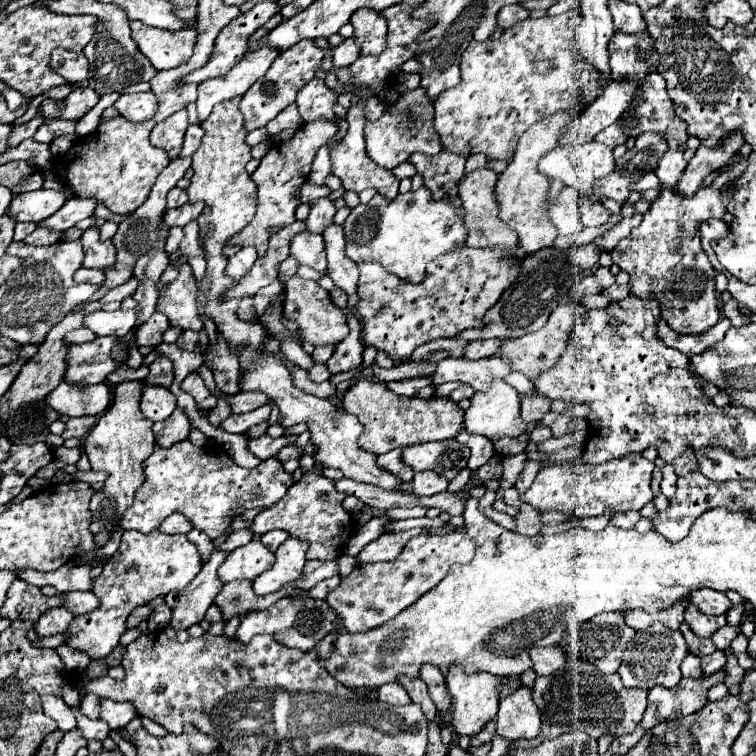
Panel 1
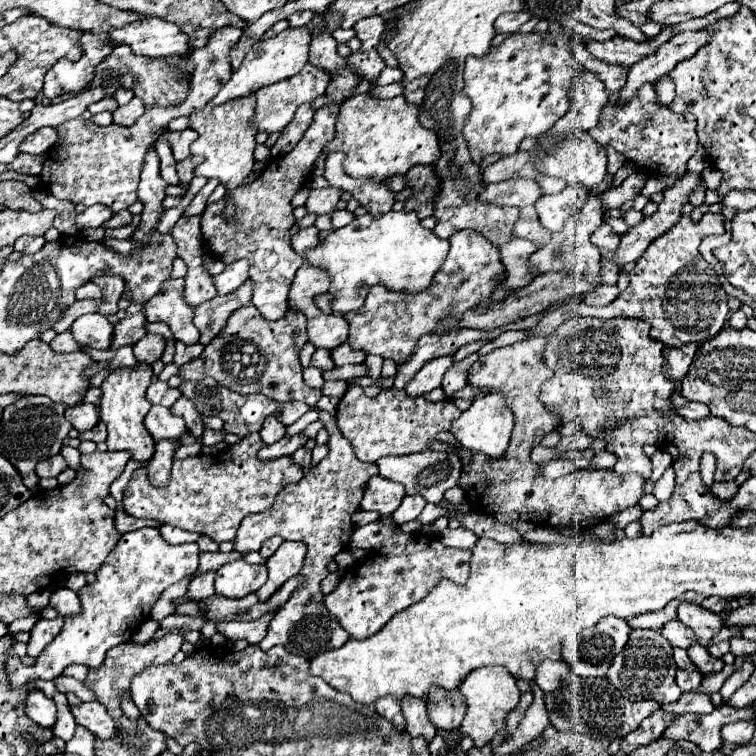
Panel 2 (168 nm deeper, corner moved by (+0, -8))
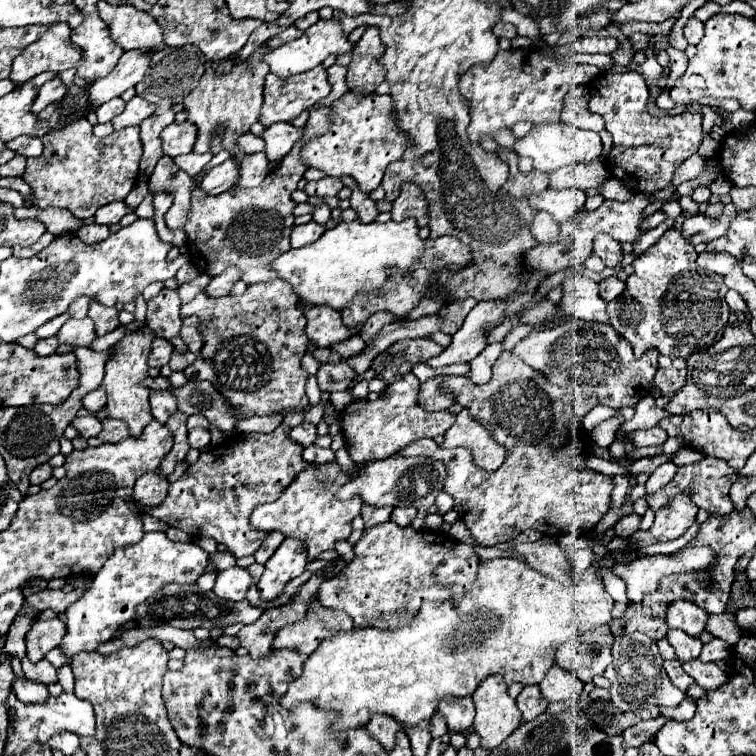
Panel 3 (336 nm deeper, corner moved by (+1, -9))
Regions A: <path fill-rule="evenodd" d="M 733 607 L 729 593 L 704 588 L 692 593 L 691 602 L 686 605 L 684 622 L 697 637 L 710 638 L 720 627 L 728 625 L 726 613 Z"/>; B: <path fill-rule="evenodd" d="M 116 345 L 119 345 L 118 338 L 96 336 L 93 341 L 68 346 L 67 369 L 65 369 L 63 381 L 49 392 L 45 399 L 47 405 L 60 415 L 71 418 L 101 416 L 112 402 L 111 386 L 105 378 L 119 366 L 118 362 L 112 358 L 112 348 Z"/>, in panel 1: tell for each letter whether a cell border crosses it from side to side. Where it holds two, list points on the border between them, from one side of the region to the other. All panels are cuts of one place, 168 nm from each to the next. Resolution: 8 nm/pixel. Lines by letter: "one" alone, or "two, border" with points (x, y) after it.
A: two, border (691, 602), (704, 613), (725, 615)
B: two, border (63, 381), (70, 384), (105, 382)

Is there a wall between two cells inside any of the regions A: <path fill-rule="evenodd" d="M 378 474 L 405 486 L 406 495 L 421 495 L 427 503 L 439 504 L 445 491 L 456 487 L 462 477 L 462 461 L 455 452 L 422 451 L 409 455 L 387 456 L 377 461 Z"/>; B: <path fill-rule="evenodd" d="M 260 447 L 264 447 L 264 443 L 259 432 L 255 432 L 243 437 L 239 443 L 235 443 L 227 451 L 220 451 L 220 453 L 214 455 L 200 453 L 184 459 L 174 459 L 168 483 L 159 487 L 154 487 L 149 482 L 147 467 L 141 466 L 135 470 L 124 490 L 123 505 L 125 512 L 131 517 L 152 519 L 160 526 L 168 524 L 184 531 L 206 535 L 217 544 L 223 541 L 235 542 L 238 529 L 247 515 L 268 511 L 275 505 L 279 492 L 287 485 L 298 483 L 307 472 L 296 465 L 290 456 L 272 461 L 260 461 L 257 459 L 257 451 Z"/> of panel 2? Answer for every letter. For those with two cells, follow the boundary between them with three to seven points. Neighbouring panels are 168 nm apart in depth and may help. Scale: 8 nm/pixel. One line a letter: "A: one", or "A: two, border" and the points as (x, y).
A: one
B: one

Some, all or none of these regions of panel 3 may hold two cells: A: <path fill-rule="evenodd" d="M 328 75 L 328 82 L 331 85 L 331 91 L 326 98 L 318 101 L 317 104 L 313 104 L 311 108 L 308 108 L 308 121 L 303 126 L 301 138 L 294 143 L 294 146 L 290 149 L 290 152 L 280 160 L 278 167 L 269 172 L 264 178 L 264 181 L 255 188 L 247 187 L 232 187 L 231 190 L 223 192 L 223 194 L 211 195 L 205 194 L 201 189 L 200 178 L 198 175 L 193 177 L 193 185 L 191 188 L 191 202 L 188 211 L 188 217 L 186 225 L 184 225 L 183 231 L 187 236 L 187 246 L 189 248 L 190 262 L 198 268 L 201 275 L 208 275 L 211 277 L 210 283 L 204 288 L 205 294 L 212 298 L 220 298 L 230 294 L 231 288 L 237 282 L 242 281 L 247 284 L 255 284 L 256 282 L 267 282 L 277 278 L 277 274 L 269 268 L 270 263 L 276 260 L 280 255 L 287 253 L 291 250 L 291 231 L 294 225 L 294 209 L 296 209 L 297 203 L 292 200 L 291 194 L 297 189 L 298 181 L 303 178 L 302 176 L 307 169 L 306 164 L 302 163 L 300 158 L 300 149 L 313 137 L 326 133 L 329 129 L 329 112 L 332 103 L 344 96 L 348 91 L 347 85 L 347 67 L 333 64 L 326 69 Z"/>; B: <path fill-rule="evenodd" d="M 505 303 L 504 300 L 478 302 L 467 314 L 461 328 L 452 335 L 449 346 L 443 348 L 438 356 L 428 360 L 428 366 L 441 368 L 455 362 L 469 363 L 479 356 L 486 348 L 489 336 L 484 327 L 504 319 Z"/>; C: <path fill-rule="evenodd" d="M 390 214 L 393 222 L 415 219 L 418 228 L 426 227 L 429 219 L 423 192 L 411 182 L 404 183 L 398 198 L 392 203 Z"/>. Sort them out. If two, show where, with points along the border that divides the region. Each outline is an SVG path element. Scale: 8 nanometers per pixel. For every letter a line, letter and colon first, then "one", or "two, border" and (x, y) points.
A: two, border (211, 277), (228, 267), (234, 266), (238, 270), (240, 278)
B: one
C: one

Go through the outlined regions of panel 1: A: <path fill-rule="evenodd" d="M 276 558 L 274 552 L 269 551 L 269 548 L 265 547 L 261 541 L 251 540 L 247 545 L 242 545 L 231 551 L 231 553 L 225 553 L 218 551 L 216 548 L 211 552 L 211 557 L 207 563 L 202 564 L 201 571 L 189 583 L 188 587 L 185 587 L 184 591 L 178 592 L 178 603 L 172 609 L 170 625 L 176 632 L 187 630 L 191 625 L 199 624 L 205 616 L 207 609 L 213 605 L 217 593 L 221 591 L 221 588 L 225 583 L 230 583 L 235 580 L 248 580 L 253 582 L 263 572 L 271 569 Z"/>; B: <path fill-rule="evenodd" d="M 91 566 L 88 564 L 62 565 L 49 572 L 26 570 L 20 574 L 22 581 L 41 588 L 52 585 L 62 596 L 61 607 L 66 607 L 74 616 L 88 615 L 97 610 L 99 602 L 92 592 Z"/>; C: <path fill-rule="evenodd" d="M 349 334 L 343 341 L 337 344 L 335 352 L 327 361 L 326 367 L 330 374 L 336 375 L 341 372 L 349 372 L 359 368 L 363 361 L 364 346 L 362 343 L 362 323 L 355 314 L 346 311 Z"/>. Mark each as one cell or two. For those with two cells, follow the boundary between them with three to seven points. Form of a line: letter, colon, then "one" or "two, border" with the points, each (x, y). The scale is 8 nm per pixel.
A: two, border (228, 553), (216, 569), (216, 576), (224, 583)
B: two, border (91, 592), (67, 590), (61, 595)
C: one

